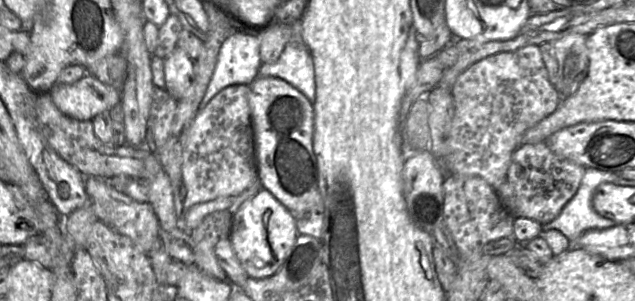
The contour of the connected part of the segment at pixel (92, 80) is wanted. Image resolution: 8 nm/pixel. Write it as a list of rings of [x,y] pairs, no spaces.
[[[90,74],[73,84],[56,83],[49,91],[64,114],[78,120],[92,120],[121,103],[121,88],[106,84]]]

